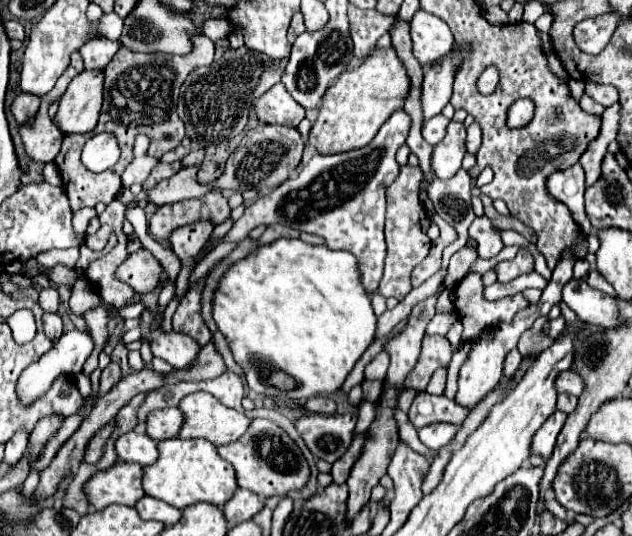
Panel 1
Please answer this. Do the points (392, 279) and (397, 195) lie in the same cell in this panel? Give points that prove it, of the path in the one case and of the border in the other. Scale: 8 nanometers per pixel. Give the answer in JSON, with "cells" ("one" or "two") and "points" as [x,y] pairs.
{"cells":"one","points":[[394,275]]}

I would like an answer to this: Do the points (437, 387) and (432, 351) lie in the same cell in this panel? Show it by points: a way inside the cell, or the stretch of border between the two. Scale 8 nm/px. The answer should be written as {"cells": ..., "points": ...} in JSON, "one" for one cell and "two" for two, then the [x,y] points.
{"cells":"two","points":[[425,390],[427,388],[427,385],[429,384],[429,381],[431,380],[431,377],[434,375],[434,372],[439,367],[447,367]]}

